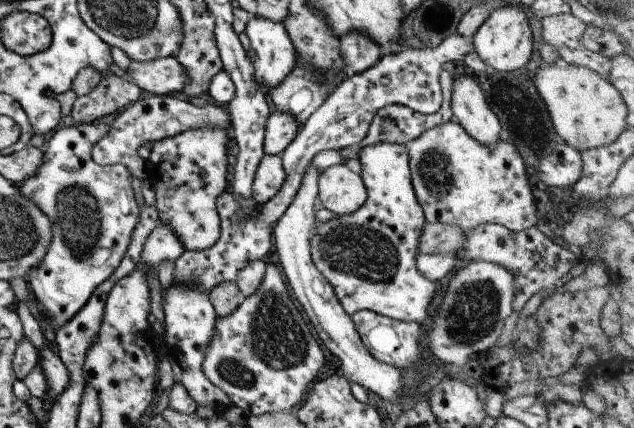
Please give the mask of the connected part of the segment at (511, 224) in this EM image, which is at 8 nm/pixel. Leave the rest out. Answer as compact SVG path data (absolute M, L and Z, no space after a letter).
M456 119L430 128L417 138L407 142L412 185L427 223L445 223L470 232L476 226L498 224L511 232L519 232L537 226L536 198L533 197L525 164L513 140L499 139L486 145L467 134Z

